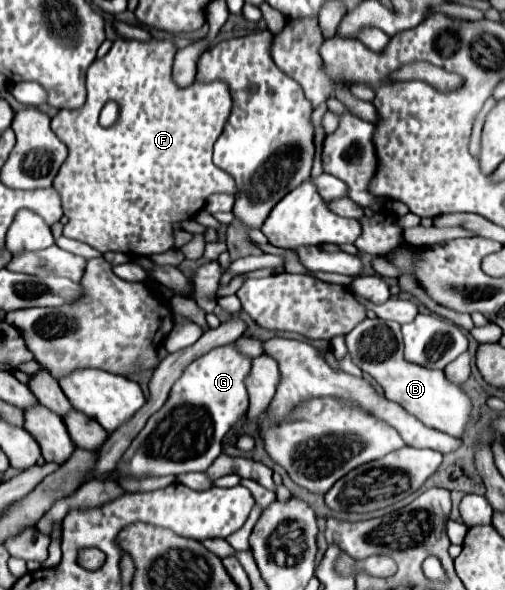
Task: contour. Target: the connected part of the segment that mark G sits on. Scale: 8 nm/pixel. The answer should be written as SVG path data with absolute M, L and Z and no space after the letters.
M229 343L211 349L187 365L165 405L149 417L147 425L121 457L117 473L121 477L145 477L207 471L221 455L221 439L225 433L245 417L249 409L245 379L251 373L251 361L253 359L243 355L235 343Z

